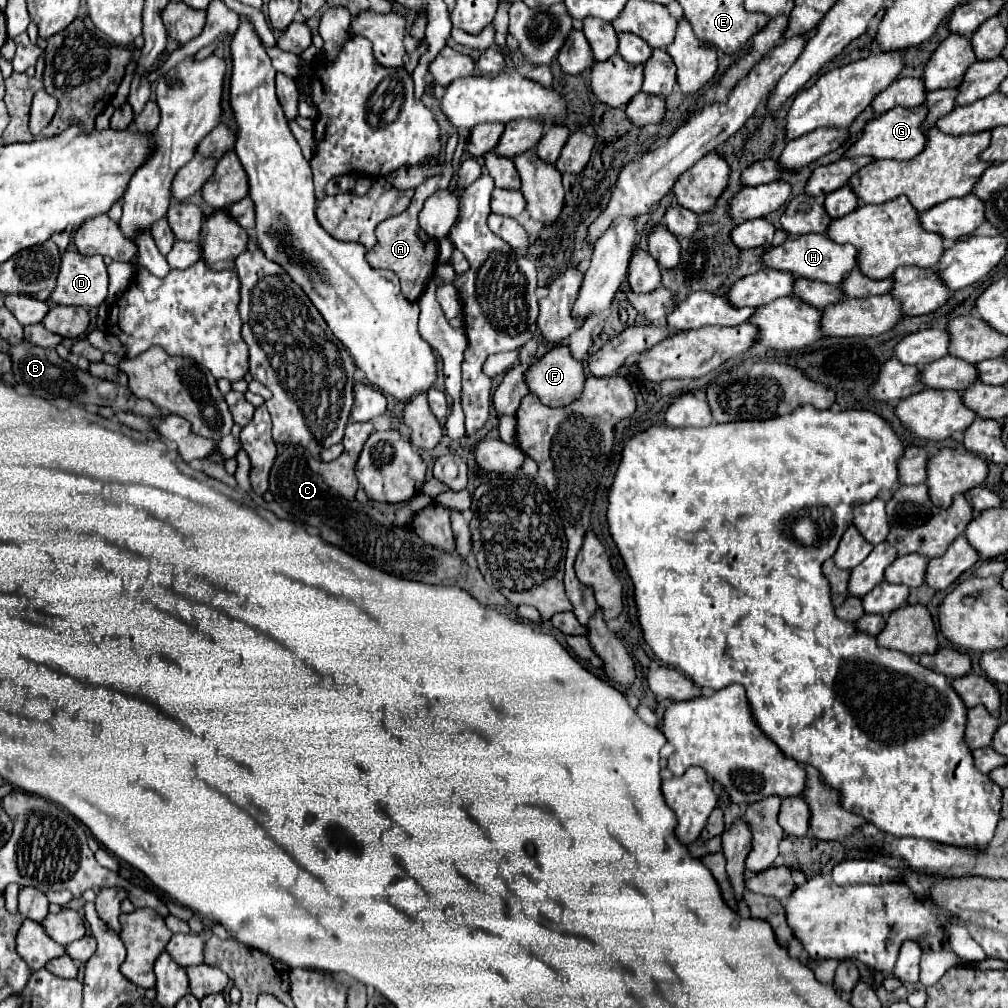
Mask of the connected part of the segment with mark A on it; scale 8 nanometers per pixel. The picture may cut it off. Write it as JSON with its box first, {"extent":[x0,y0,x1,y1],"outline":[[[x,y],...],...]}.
{"extent":[367,134,459,300],"outline":[[[457,134],[451,136],[449,142],[447,142],[447,146],[445,146],[445,160],[443,160],[443,164],[441,164],[441,174],[427,178],[423,184],[419,184],[419,186],[415,188],[415,196],[413,196],[409,208],[407,208],[403,214],[391,216],[391,218],[387,218],[383,224],[377,226],[377,244],[367,252],[367,262],[369,262],[373,268],[389,268],[389,270],[393,270],[393,272],[399,276],[399,280],[401,280],[401,292],[403,292],[403,296],[405,296],[407,300],[419,300],[419,296],[423,294],[427,282],[429,282],[429,280],[433,278],[433,274],[435,274],[437,242],[431,240],[431,238],[425,238],[425,240],[419,238],[421,228],[419,228],[419,224],[417,224],[417,214],[419,214],[419,210],[423,208],[423,202],[425,202],[433,192],[437,192],[437,190],[441,190],[441,188],[447,188],[449,182],[453,180],[455,168],[453,168],[451,160],[453,160],[453,154],[455,154],[455,148],[457,148],[457,138],[459,138]]]}

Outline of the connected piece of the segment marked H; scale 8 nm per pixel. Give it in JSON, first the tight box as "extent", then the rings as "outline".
{"extent":[763,234,857,284],"outline":[[[805,234],[799,238],[787,238],[783,244],[769,248],[763,254],[763,262],[775,270],[789,270],[799,278],[841,284],[843,278],[857,266],[857,248],[851,244],[835,244],[825,234]]]}

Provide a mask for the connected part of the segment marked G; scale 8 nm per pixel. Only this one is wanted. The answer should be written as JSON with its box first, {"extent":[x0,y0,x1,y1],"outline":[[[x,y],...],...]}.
{"extent":[845,106,927,160],"outline":[[[915,106],[915,108],[893,108],[875,120],[867,124],[861,138],[847,150],[845,156],[857,158],[857,156],[873,156],[875,160],[881,158],[893,158],[893,160],[911,160],[915,158],[927,144],[927,130],[923,128],[923,122],[927,118],[927,106]]]}

